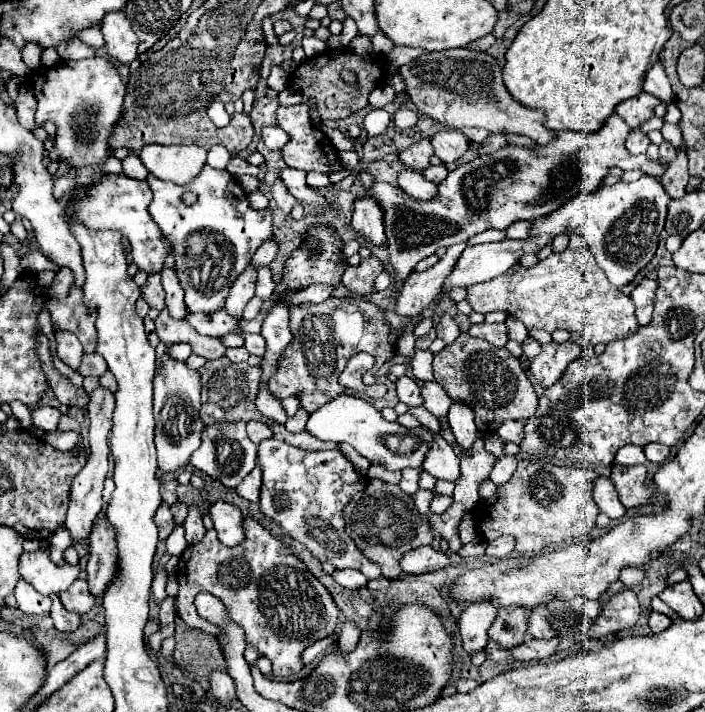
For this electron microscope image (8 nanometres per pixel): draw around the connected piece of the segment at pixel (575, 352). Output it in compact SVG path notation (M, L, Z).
M564 342L564 344L544 344L542 352L530 362L532 376L542 384L542 388L552 386L560 380L562 372L570 362L574 362L580 356L580 348L576 342Z

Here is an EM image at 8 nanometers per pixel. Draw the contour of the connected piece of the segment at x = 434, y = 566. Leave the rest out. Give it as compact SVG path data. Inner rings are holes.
M424 546L424 548L416 548L412 552L406 552L402 556L402 570L408 572L408 574L424 574L424 572L434 572L434 570L440 570L444 566L448 566L450 558L440 552L440 550L434 550L432 546Z

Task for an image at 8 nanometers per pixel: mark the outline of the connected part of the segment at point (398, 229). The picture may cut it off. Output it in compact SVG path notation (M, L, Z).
M614 113L596 134L556 132L548 144L536 144L536 148L508 144L452 170L438 186L438 194L426 202L408 198L408 194L392 184L374 182L370 190L366 190L366 196L376 200L384 212L388 254L396 272L396 292L402 290L412 266L434 254L436 248L468 242L468 238L490 228L506 230L518 220L548 216L576 194L596 190L610 166L662 176L668 170L668 164L650 160L646 154L630 154L626 150L624 144L629 130L625 121Z

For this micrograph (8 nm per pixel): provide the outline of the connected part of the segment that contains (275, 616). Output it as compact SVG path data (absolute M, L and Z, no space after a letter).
M252 518L244 520L244 528L246 540L238 548L226 548L216 538L216 530L208 530L198 544L184 550L178 562L180 588L176 596L176 612L188 626L218 638L222 628L198 616L194 596L208 592L220 598L228 618L244 630L246 644L270 658L274 676L288 678L302 670L302 650L334 632L338 608L328 590L308 572L306 564L290 554L290 550L266 528Z

